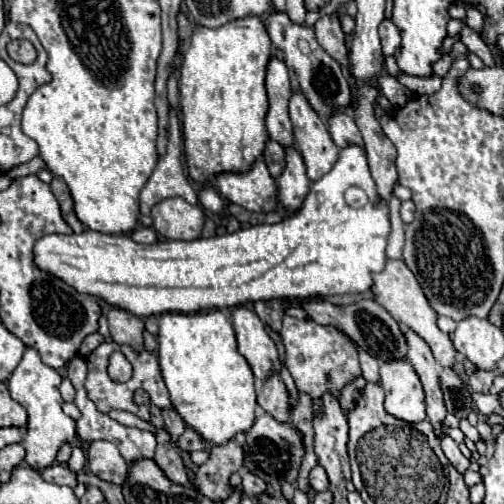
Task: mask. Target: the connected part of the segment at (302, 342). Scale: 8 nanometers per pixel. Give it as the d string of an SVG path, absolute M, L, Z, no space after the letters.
M285 315L283 319L283 329L281 329L281 339L287 349L287 369L295 379L295 385L299 391L307 391L313 399L315 415L319 415L319 399L323 391L331 391L335 395L341 395L343 385L353 381L355 377L361 375L359 367L359 355L351 341L339 333L333 327L323 327L317 325L315 321L299 321L295 317Z

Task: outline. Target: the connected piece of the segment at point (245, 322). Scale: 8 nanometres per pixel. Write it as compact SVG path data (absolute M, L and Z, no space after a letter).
M235 307L231 313L233 329L237 335L239 353L247 359L255 379L263 381L273 371L281 369L275 341L269 337L265 323L247 307Z

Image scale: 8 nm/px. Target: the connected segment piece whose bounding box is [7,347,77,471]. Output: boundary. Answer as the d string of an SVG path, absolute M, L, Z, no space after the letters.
M27 347L21 363L15 367L15 371L9 377L9 391L11 397L21 403L27 413L29 413L29 423L27 423L27 435L21 441L21 445L25 447L27 455L25 455L25 463L37 471L47 469L51 463L55 463L57 451L63 443L73 443L77 439L77 431L75 431L75 421L71 417L67 417L61 409L63 399L59 395L59 383L61 383L61 375L45 365L37 353L37 349Z

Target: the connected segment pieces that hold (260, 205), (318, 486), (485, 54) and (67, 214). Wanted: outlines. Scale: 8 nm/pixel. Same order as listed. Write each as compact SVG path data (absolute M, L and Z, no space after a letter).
M259 157L249 171L225 171L217 177L217 189L221 197L227 197L231 203L245 207L247 211L275 211L279 207L277 185L269 175L267 165Z
M315 465L315 467L309 471L309 485L311 485L315 491L327 491L327 489L329 489L327 473L323 471L323 467Z
M463 25L461 33L459 33L459 39L467 45L467 49L471 53L475 53L485 63L485 67L495 67L495 59L491 55L491 49L485 45L485 41L481 39L481 35L477 31L473 31L471 27Z
M55 177L55 179L51 181L51 191L53 191L55 199L57 199L59 205L61 205L63 219L69 223L69 227L71 227L75 233L83 233L85 227L83 227L83 223L75 217L75 211L73 211L73 199L71 199L71 193L69 193L67 183L65 183L63 179Z

